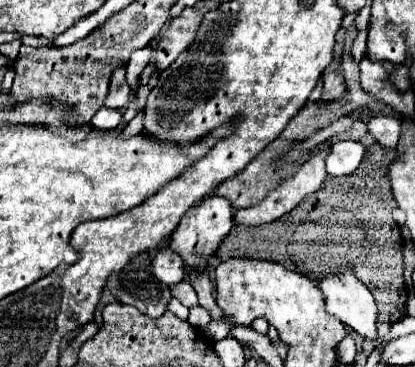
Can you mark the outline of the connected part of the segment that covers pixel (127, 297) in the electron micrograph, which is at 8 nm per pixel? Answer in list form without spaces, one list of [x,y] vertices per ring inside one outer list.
[[[120,271],[110,275],[106,281],[106,291],[116,297],[116,301],[136,307],[140,313],[156,319],[166,311],[172,299],[168,285],[156,281],[150,271]]]

